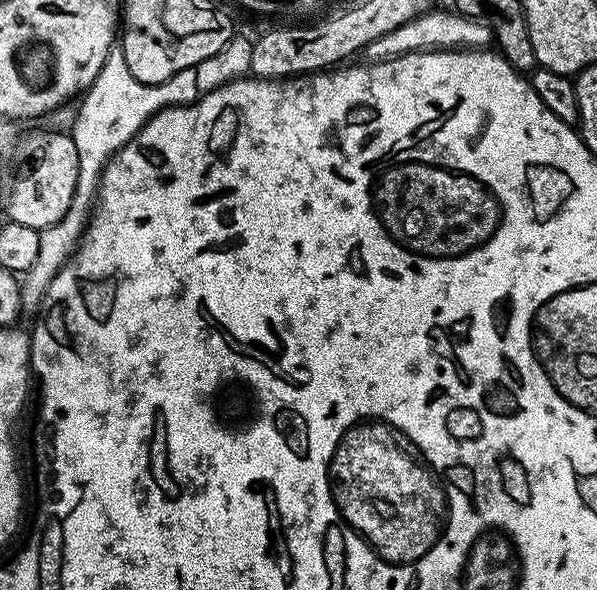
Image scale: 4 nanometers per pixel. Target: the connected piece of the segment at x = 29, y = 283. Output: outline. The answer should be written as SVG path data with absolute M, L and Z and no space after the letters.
M114 47L110 55L106 55L106 63L102 71L94 79L94 83L84 90L79 98L80 110L76 113L76 122L70 128L70 136L74 148L78 150L78 183L74 191L74 199L70 199L70 207L66 207L66 215L58 223L39 230L38 257L22 273L20 281L21 303L25 310L41 308L44 297L48 293L54 275L76 252L80 239L92 219L92 210L96 208L96 195L100 192L100 177L108 166L112 156L130 139L138 135L140 128L152 118L159 109L167 109L178 105L191 105L201 96L200 77L196 69L183 69L170 79L157 85L144 85L134 79L130 67L126 67L126 55L123 48Z

